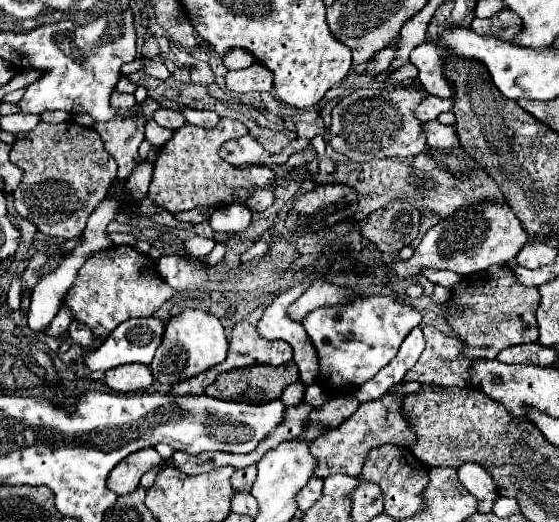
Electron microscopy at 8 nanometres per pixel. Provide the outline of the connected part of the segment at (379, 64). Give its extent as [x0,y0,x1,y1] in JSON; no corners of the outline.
[367,35,399,77]

